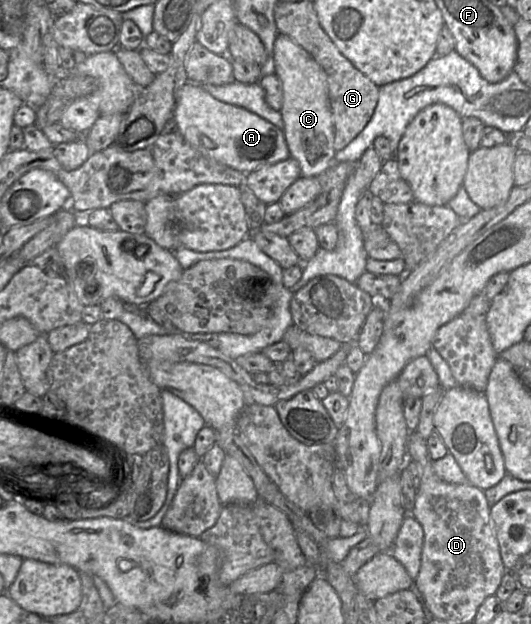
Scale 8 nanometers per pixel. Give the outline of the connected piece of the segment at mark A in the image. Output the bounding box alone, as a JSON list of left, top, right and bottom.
[173,82,290,173]

